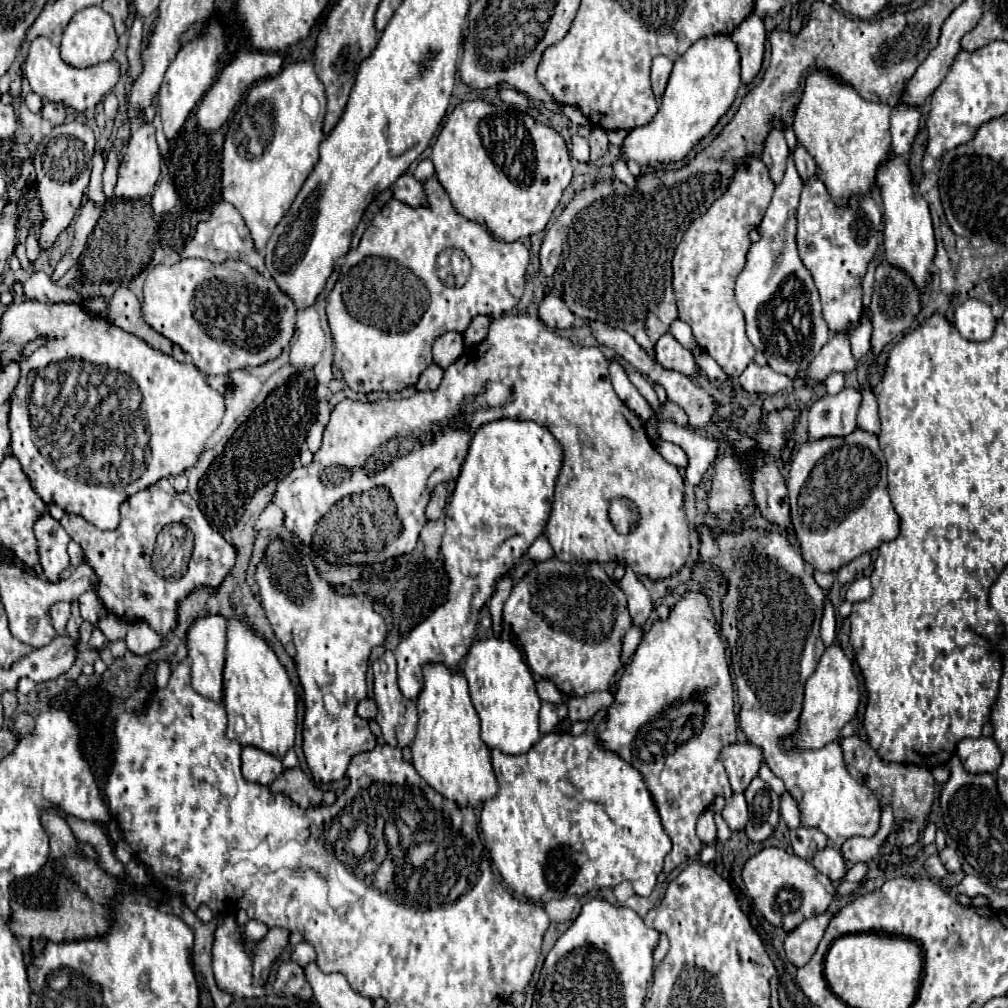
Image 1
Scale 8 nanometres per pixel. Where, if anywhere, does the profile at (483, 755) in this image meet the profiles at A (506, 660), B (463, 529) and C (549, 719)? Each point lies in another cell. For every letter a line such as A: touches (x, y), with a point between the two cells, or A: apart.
A: touches (475, 710)
B: touches (423, 675)
C: apart

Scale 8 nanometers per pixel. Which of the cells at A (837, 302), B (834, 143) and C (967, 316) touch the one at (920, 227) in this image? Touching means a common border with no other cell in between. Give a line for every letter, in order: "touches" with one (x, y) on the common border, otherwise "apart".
A: touches (882, 221)
B: touches (877, 173)
C: apart

